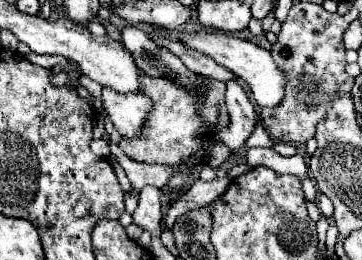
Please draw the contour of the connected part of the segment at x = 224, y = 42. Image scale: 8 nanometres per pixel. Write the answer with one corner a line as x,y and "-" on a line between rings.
185,32
185,34
181,34
181,40
183,40
183,44
211,56
217,64
225,66
235,76
245,80
245,84
249,84
249,90
251,90
253,100
257,102
257,106
275,108
275,106
281,104
287,78
281,72
281,68
275,64
275,60
271,58
269,50
259,48
257,44
253,44
249,40
241,40
237,36
223,34
223,32

